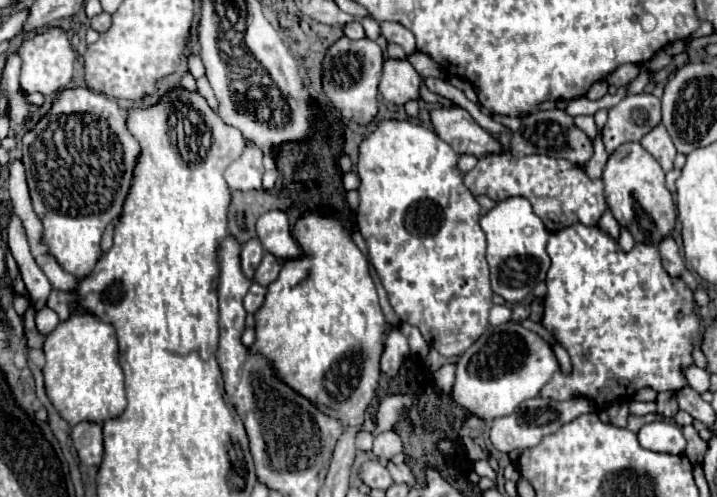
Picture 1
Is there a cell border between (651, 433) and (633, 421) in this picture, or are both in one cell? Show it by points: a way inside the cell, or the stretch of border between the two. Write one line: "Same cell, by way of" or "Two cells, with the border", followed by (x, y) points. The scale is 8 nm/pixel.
Two cells, with the border (637, 433), (640, 431), (640, 428), (642, 428), (642, 426), (658, 421), (660, 418)

